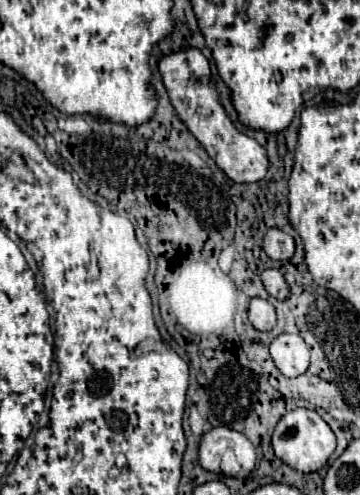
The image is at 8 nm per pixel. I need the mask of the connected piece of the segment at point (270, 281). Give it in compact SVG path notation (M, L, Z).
M274 268L264 270L262 272L262 284L272 298L276 298L276 300L286 300L288 298L288 284L286 284L280 270L274 270Z

